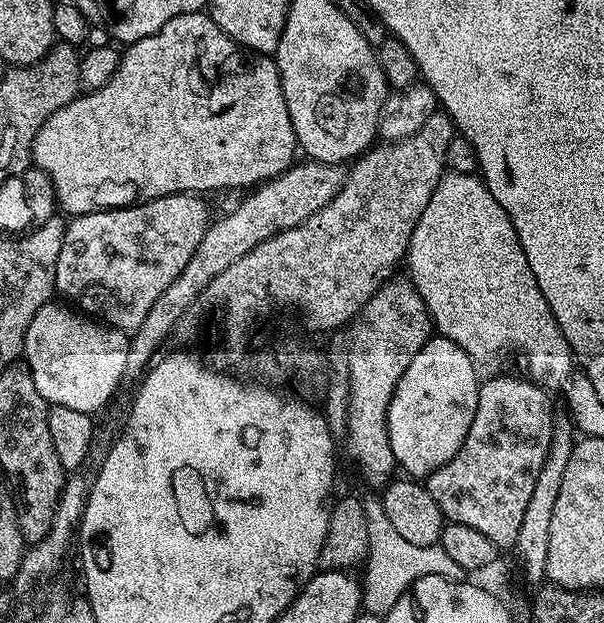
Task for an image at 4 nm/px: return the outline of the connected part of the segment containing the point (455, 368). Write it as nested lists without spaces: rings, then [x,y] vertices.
[[[440,334],[430,335],[429,341],[411,358],[411,366],[403,370],[403,378],[399,378],[399,386],[395,386],[395,394],[387,410],[387,438],[391,446],[396,467],[401,468],[406,477],[427,478],[435,470],[439,470],[463,446],[467,438],[467,430],[471,430],[471,422],[475,418],[475,410],[479,402],[481,384],[477,380],[478,365],[455,342]]]

